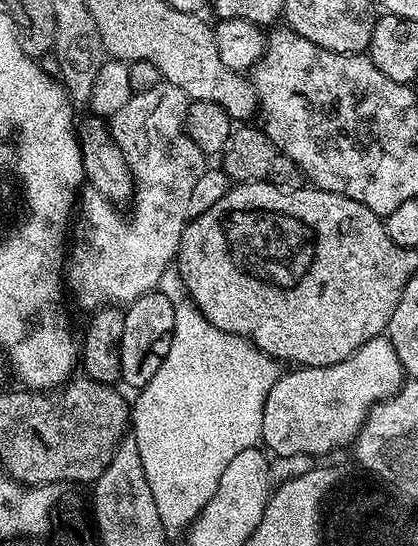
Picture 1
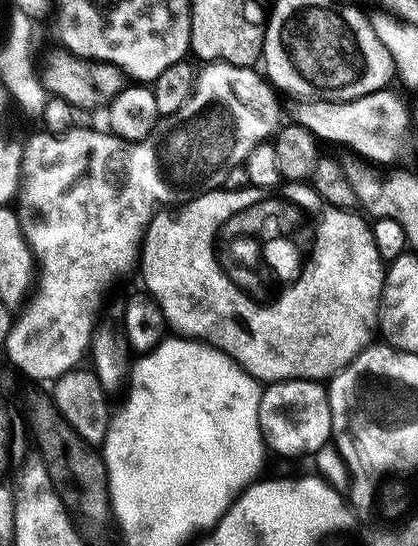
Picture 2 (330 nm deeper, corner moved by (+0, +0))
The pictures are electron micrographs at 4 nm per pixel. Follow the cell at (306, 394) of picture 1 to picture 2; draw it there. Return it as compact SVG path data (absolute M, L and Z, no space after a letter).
M278 380L260 393L258 410L265 445L280 456L311 457L332 440L327 387L319 380Z

